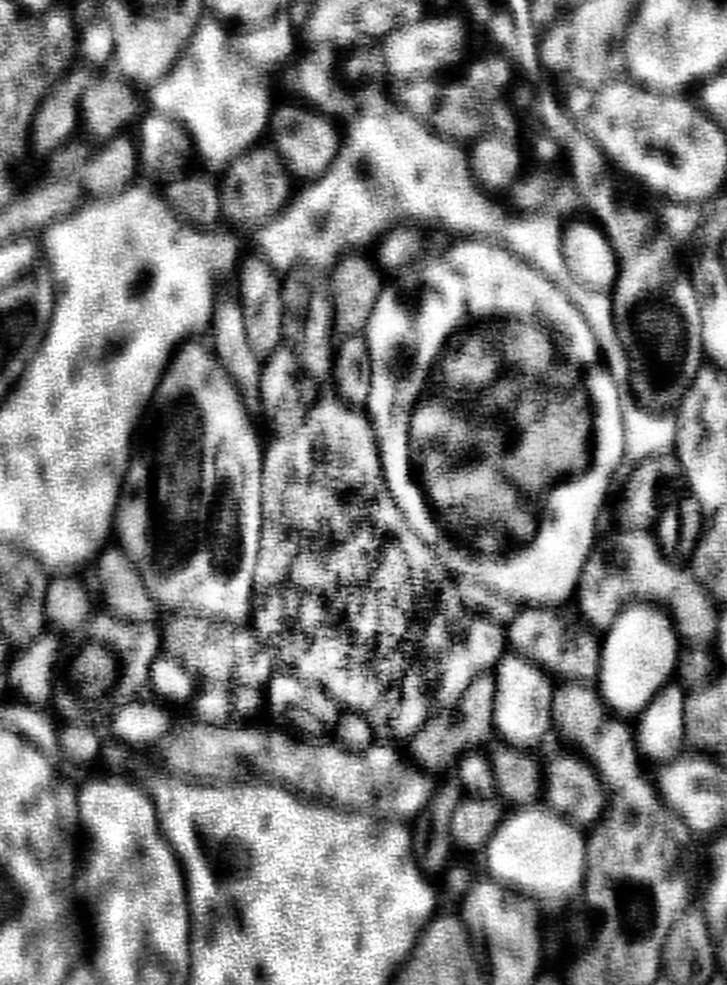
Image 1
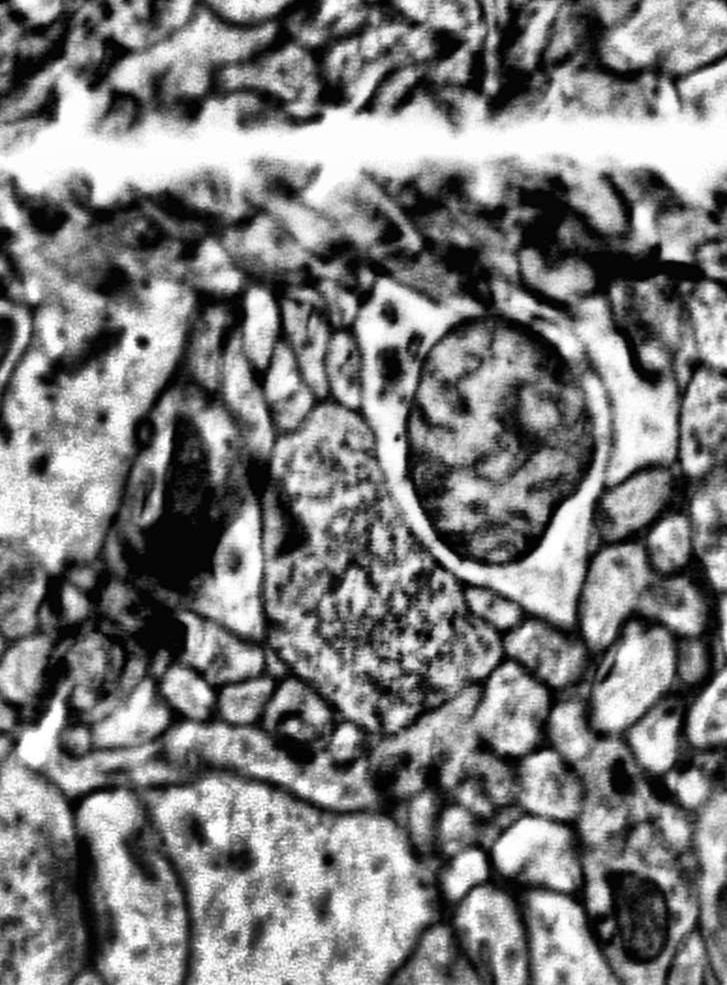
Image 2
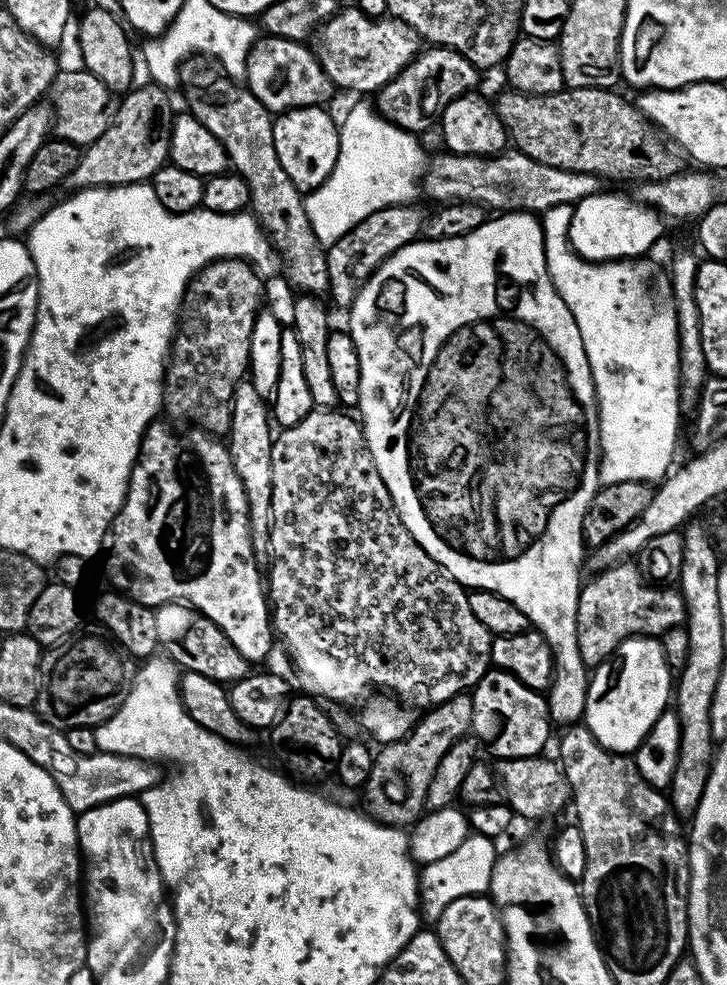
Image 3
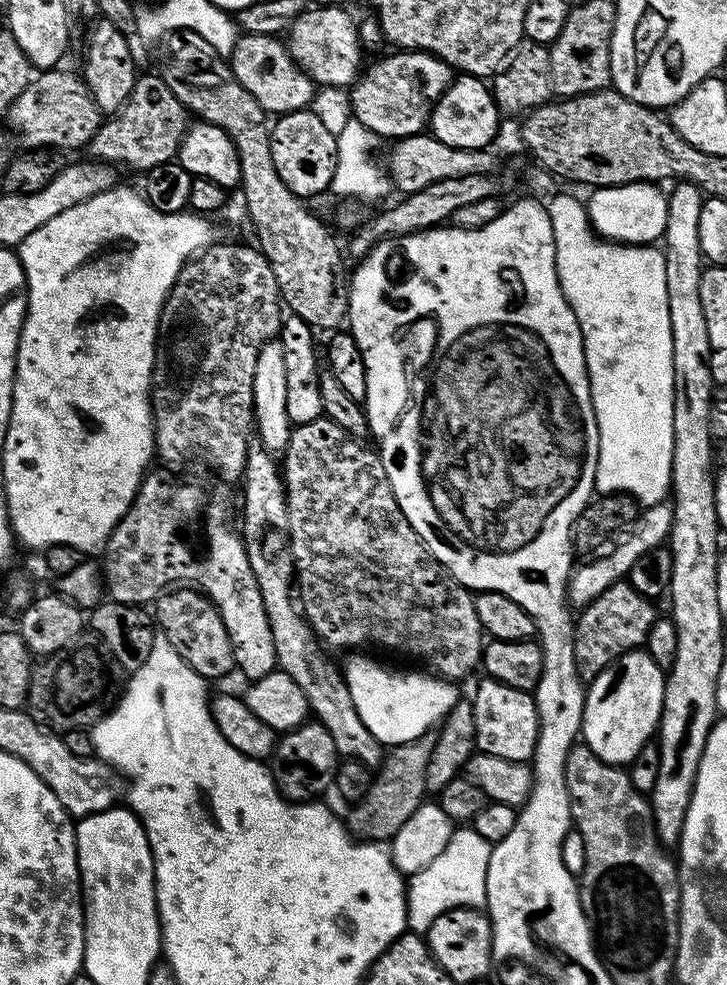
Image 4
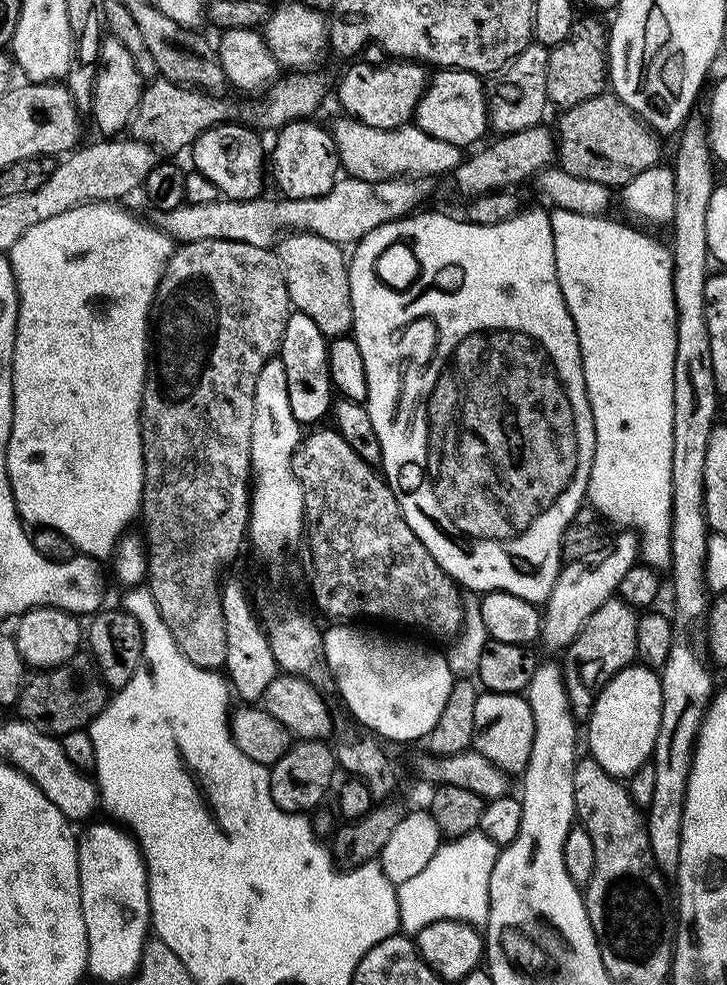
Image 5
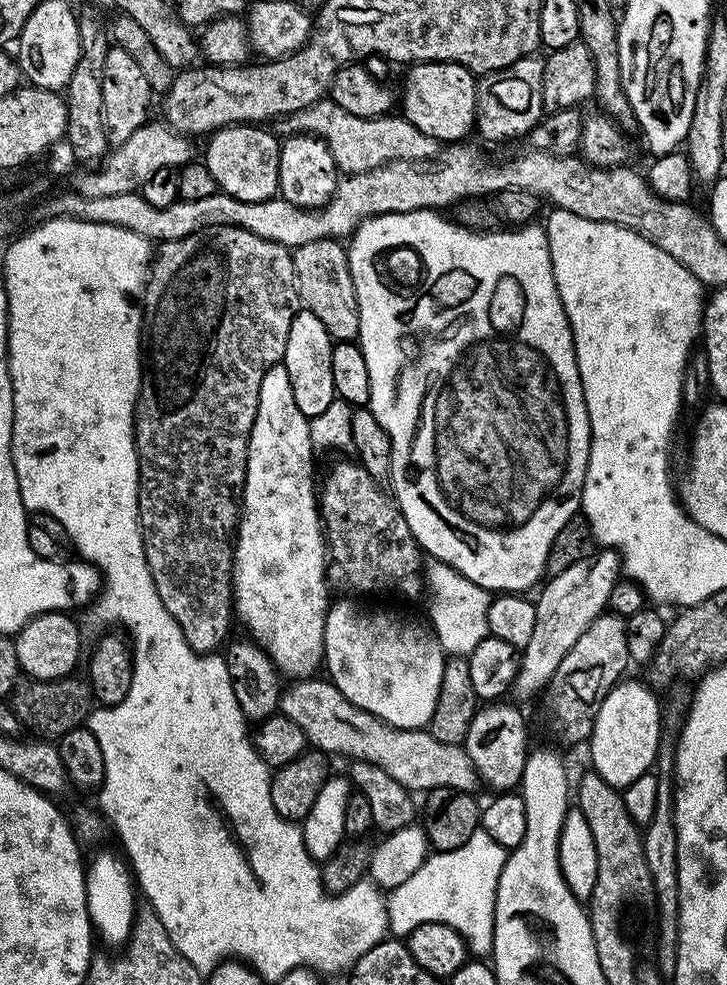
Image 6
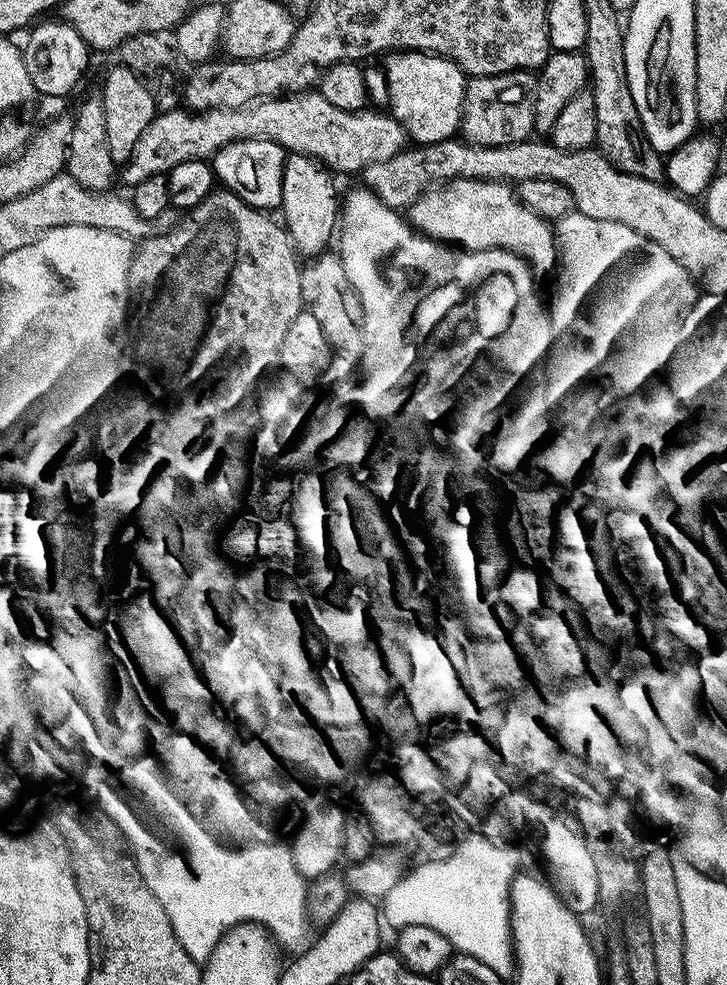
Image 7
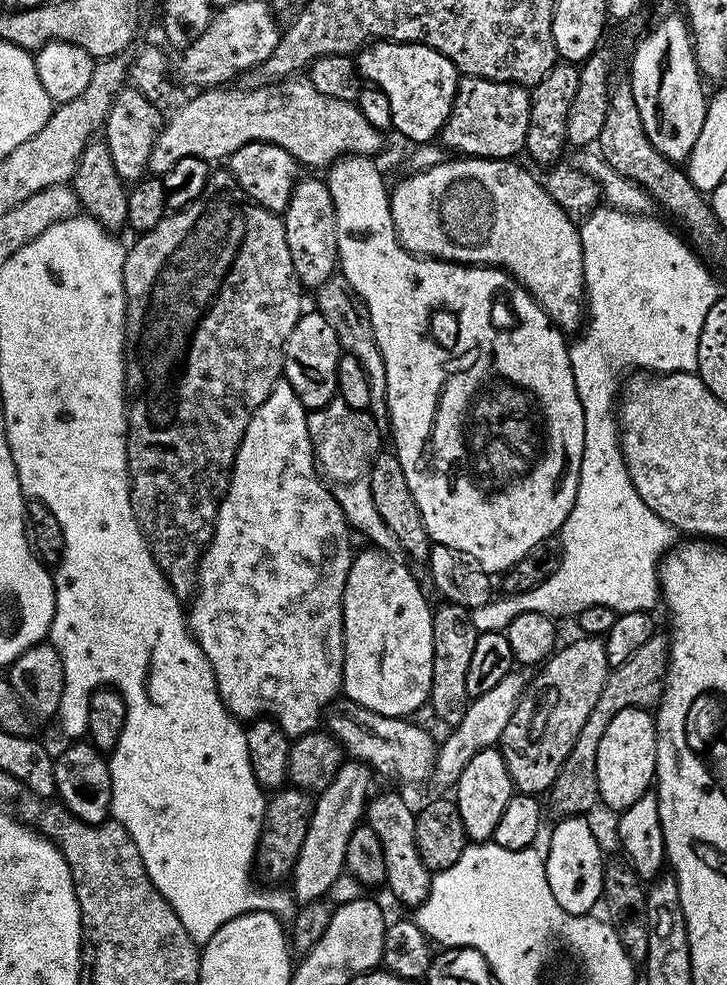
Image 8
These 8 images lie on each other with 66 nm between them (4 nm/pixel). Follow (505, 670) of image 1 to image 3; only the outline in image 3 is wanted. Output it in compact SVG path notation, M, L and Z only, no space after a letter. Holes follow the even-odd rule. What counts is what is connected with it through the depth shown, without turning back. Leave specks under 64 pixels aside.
M490 670L471 689L471 731L481 745L492 747L493 757L501 760L541 755L548 740L548 701L535 688L528 688L514 674Z

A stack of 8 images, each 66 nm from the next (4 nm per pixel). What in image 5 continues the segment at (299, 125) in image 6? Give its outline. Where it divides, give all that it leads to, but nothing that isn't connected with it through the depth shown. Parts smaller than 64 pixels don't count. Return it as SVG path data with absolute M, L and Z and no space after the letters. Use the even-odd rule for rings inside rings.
M340 118L330 131L340 155L341 169L357 180L433 178L442 172L455 173L462 159L462 149L451 139L434 138L412 122L403 128L378 130L351 118Z

